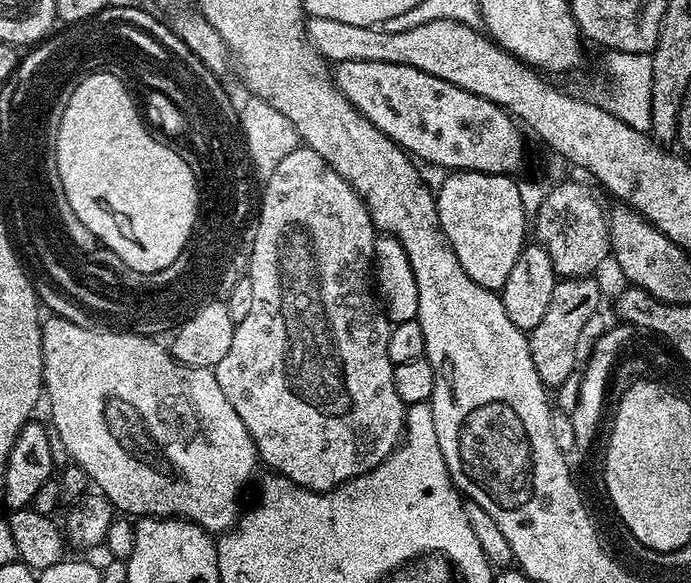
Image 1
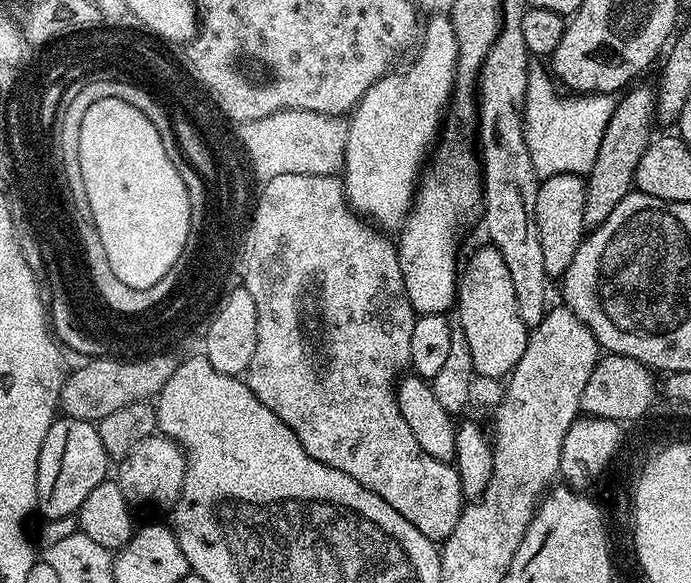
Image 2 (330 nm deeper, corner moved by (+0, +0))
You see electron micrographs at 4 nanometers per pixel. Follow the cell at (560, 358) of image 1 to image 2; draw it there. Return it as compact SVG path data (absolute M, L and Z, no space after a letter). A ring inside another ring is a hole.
M632 86L623 93L622 97L616 103L616 109L613 112L613 116L610 118L609 125L606 126L605 134L602 136L602 142L598 147L597 157L594 159L593 168L587 172L586 183L588 190L586 192L586 210L584 211L584 227L585 229L591 230L597 228L602 222L606 222L606 218L610 218L610 214L614 211L614 206L618 206L618 202L622 202L622 198L626 198L626 194L630 194L634 191L634 185L636 183L636 171L638 170L638 162L642 158L642 154L646 154L650 141L653 139L654 131L652 132L652 120L654 124L654 117L656 116L656 93L651 87L648 88L636 88Z

